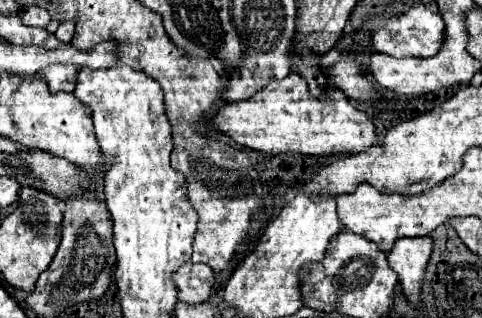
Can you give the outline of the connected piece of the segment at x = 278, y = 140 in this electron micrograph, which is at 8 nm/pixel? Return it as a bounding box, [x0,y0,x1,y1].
[212,73,380,155]

